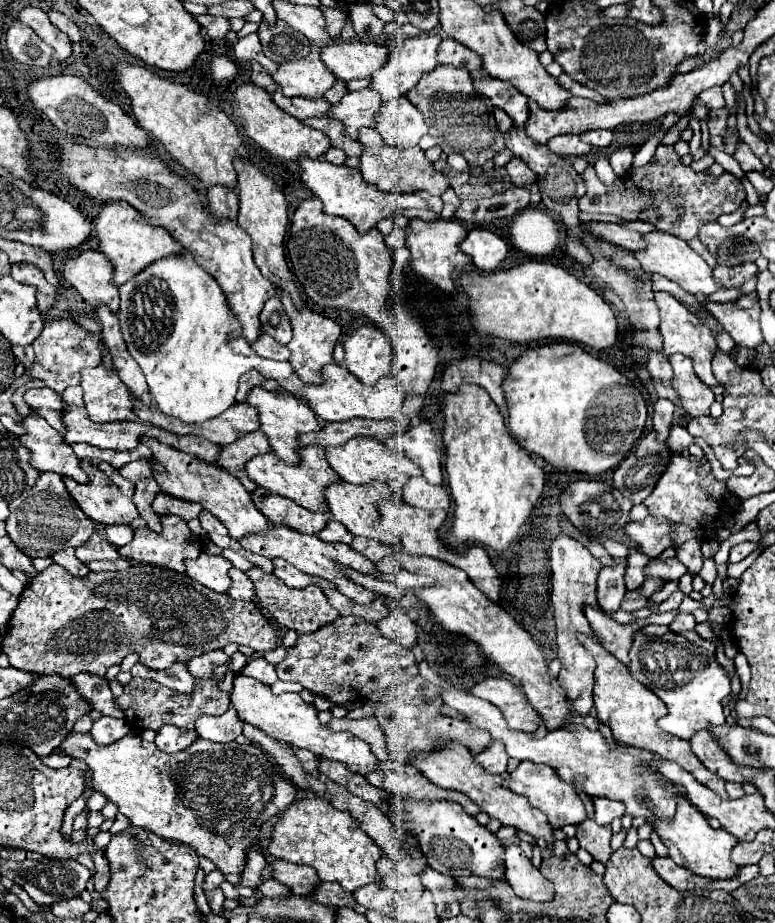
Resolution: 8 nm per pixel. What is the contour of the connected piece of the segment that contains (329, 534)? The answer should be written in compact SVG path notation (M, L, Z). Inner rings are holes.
M330 519L328 523L326 523L326 527L322 529L322 531L318 531L316 533L320 539L324 539L326 543L346 543L346 545L350 545L352 543L352 533L350 531L346 531L346 527L342 525L342 523L338 523L338 521L334 521L334 519Z

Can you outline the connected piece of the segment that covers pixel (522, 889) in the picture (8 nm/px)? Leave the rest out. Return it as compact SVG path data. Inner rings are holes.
M508 843L506 847L506 873L504 879L512 885L514 893L522 899L532 899L538 903L546 903L554 899L554 887L542 873L524 857L522 849L516 843Z

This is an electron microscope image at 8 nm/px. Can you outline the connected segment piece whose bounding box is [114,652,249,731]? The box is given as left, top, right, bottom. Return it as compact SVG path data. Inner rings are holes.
M236 652L231 656L231 662L228 665L218 665L214 667L214 679L200 679L196 677L196 685L190 693L178 693L172 691L156 681L148 681L148 679L140 679L140 677L132 677L126 685L124 685L124 693L120 697L114 697L116 707L124 713L126 723L132 729L152 729L158 731L162 725L176 725L182 729L194 729L194 721L200 715L222 715L228 711L230 707L230 693L220 689L220 681L224 677L224 671L232 670L240 672L244 665L248 662L249 657Z

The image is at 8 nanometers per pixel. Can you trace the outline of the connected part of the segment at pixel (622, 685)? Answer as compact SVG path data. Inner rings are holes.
M580 635L580 643L592 653L592 657L596 659L596 687L594 687L594 709L598 713L598 719L604 721L606 725L610 725L614 741L626 747L638 747L638 749L646 749L652 753L662 755L668 761L676 761L682 769L690 771L692 775L696 775L696 779L700 783L704 783L706 787L710 787L712 791L716 791L722 799L728 799L728 793L724 789L724 779L720 779L718 775L714 775L712 771L708 771L692 753L688 741L680 739L680 737L672 737L666 731L660 731L660 727L656 725L656 721L660 717L664 717L668 713L666 705L662 699L658 699L648 687L644 687L640 681L636 681L628 667L624 663L620 663L612 653L608 653L600 643L594 643L590 637Z

